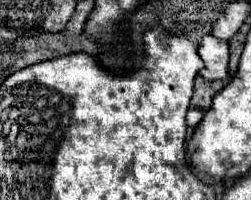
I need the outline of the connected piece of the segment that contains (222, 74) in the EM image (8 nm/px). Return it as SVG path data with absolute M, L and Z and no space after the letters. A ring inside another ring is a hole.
M207 34L203 36L201 44L199 44L199 56L205 62L205 68L199 72L199 76L203 76L207 82L213 80L229 80L229 44Z

